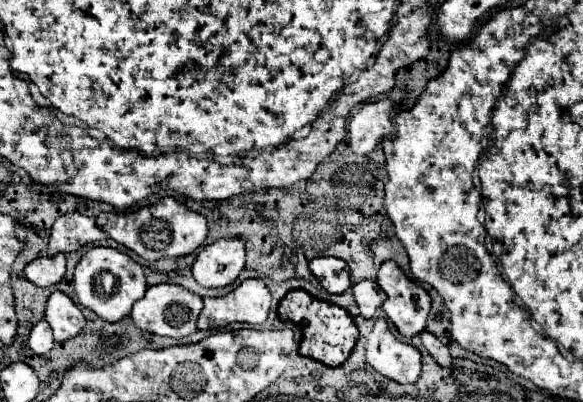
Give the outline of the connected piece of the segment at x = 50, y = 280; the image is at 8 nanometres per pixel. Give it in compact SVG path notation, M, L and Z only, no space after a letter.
M59 253L53 257L35 259L25 267L25 277L37 287L51 287L59 283L63 275L65 275L65 257Z

